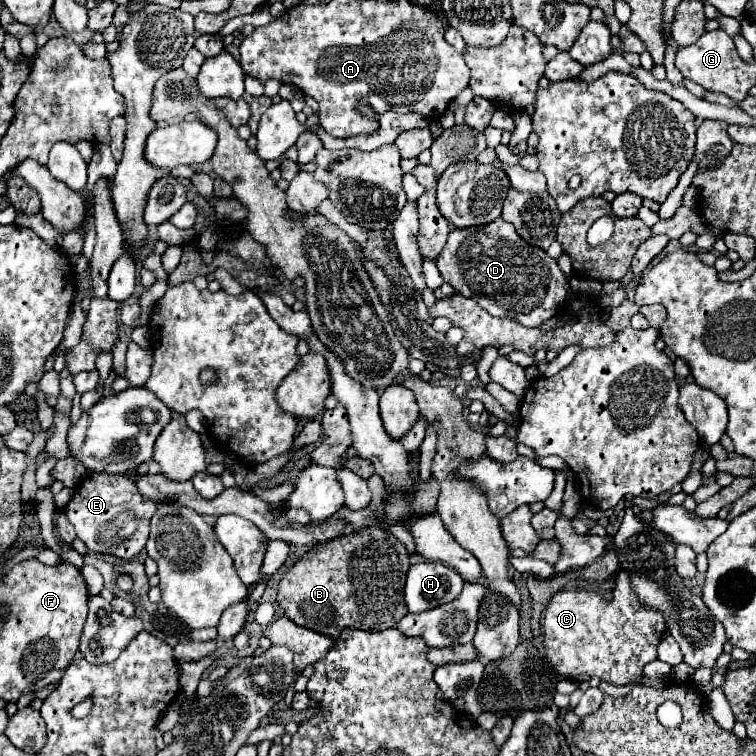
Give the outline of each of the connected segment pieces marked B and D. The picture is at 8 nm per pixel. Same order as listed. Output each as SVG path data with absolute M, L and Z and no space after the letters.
M378 527L354 531L312 547L284 575L278 587L278 603L296 625L338 639L346 627L384 631L408 613L404 583L410 561L406 547Z
M496 219L484 227L452 229L436 265L440 269L442 279L450 283L456 293L478 301L480 307L486 309L490 315L514 319L524 327L540 327L544 321L554 317L570 291L570 283L560 271L558 263L552 257L548 257L544 249L524 243L524 239L520 239L516 229L504 219Z

